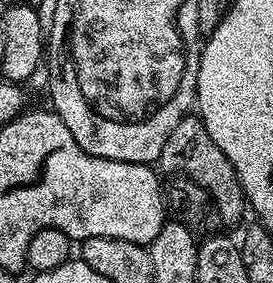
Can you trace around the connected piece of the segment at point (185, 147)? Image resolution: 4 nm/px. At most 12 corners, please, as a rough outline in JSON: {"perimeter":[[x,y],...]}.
{"perimeter":[[198,116],[183,118],[157,166],[205,188],[224,223],[248,213],[241,180]]}

